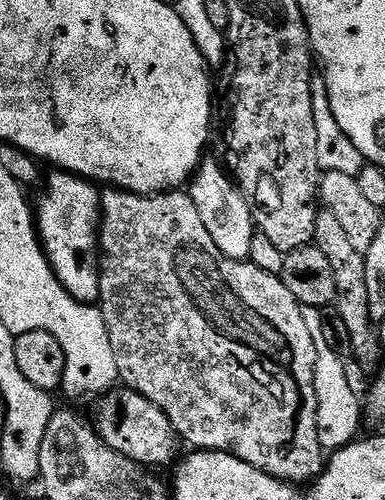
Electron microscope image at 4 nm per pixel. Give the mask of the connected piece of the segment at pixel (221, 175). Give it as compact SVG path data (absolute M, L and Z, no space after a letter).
M204 158L190 180L189 194L193 205L197 205L197 213L205 229L209 231L209 237L215 242L220 256L227 261L243 261L250 256L247 254L251 251L251 238L257 235L257 228L253 222L252 208L247 208L247 203L243 200L244 192L236 186L232 176L224 171L219 168L217 160Z

